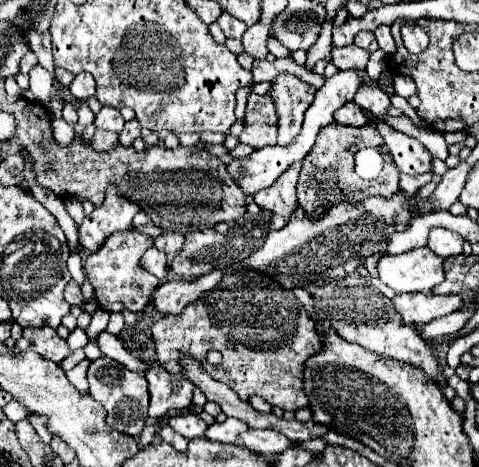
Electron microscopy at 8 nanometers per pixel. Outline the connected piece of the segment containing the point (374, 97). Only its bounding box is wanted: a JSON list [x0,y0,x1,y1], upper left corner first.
[354,86,390,116]

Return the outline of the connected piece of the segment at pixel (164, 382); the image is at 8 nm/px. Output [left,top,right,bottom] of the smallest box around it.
[144,364,194,418]

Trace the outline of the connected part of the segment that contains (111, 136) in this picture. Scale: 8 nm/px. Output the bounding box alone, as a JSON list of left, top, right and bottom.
[92,130,118,152]

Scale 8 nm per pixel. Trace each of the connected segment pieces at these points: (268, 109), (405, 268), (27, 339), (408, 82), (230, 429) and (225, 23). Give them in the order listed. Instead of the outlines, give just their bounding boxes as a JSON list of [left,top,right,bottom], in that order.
[[238,94,276,150],[376,248,444,292],[14,326,66,364],[394,76,418,98],[206,418,248,444],[218,14,246,38]]

